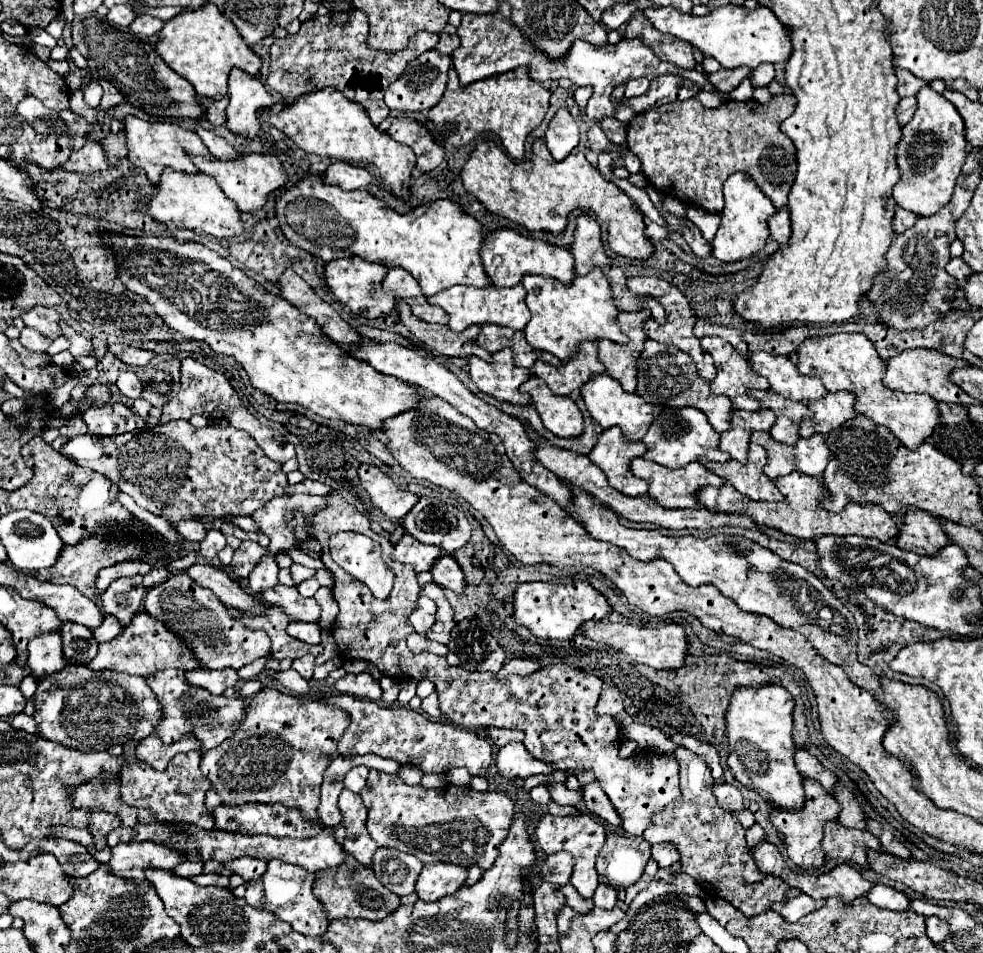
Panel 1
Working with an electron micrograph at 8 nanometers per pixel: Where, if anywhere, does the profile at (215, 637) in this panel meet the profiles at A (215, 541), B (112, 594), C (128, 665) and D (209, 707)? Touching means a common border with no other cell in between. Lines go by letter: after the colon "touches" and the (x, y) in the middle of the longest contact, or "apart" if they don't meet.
A: apart
B: touches (144, 598)
C: touches (175, 635)
D: apart

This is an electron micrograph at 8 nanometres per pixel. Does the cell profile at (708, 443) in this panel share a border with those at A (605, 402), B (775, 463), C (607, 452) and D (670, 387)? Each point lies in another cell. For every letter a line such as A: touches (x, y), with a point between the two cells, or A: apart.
A: touches (650, 425)
B: apart
C: touches (645, 448)
D: touches (696, 408)

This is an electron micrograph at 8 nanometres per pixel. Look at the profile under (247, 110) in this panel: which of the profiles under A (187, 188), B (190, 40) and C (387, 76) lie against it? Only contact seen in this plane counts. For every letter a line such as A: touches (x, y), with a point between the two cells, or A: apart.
A: apart
B: touches (243, 71)
C: touches (270, 90)

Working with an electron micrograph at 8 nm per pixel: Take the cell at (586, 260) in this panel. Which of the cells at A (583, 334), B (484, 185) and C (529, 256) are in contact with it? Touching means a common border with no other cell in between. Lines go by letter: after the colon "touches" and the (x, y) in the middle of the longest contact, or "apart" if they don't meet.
A: touches (585, 274)
B: touches (593, 217)
C: touches (573, 261)

